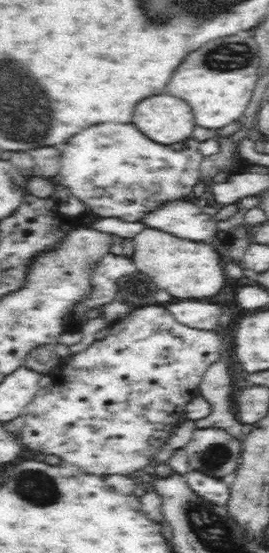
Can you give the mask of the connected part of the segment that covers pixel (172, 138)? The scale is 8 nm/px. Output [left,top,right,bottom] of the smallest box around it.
[132,96,193,145]

